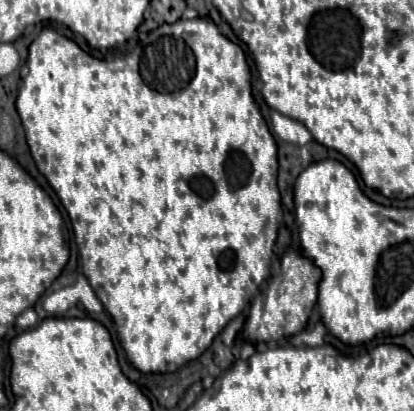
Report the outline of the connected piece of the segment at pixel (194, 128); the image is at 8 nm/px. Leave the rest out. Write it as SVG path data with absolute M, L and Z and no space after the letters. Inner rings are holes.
M209 18L177 20L175 24L159 26L145 34L145 46L137 46L125 56L101 59L81 50L73 40L61 36L53 28L43 28L41 34L29 46L27 76L21 82L17 96L17 112L21 116L29 150L37 162L37 168L49 180L61 204L65 206L73 230L77 248L83 260L83 272L89 278L91 288L103 302L105 310L117 324L117 334L129 362L141 372L173 372L189 360L199 358L215 340L215 336L249 304L251 296L267 280L277 228L282 218L281 196L277 188L277 144L269 132L269 126L257 108L251 94L251 70L245 60L245 52L219 34L217 26Z

